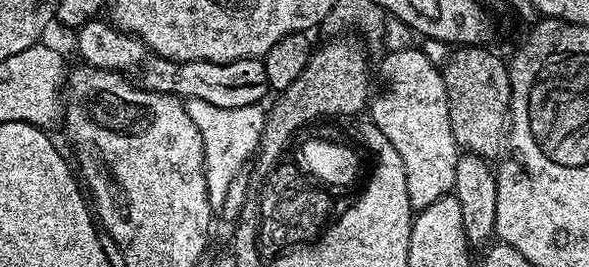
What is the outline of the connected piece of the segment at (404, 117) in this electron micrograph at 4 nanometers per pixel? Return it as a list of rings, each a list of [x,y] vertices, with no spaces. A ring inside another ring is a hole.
[[[420,47],[389,52],[386,57],[381,72],[389,85],[382,96],[372,97],[371,118],[403,157],[409,201],[414,210],[420,210],[450,195],[455,182],[459,149],[455,134],[451,134],[451,110],[447,106],[445,77],[442,69],[433,64]]]

